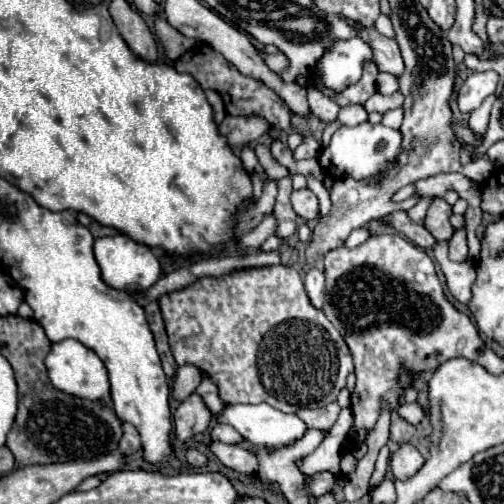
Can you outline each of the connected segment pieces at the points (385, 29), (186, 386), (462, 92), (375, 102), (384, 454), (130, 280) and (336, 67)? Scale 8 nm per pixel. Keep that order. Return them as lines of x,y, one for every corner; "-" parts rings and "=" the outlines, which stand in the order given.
380,14
380,16
378,16
378,20
376,20
374,28
376,28
380,34
384,34
384,36
388,36
388,38
394,38
394,30
392,30
390,18
388,18
386,14
=
190,364
182,366
176,372
174,382
172,382
172,398
178,402
186,400
186,396
190,396
196,390
196,386
202,382
202,378
204,376
196,366
190,366
=
472,72
458,90
458,108
460,112
476,110
490,94
496,92
498,74
496,72
=
394,92
392,96
382,96
382,94
374,94
366,104
364,104
364,108
368,110
368,112
372,112
372,110
376,110
376,112
380,112
380,114
384,114
384,112
388,112
388,110
392,110
392,108
400,108
402,106
402,94
400,92
=
388,446
382,447
378,454
375,468
370,479
370,489
373,489
385,479
390,464
390,456
391,453
=
116,234
116,236
104,236
94,242
94,256
96,262
102,270
102,278
108,286
124,292
142,292
150,288
158,276
160,276
160,262
152,254
152,250
144,244
134,242
126,234
=
360,38
334,44
334,50
326,52
320,60
324,84
336,92
344,90
362,76
362,62
370,58
370,46

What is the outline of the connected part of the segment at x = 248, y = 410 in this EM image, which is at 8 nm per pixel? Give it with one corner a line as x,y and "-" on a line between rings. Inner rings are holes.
228,404
222,408
222,412
218,412
216,420
222,424
230,424
242,434
244,440
248,440
252,446
258,446
258,448
264,448
264,446
280,448
302,438
306,432
306,424
296,414
278,412
276,408
270,408
270,404

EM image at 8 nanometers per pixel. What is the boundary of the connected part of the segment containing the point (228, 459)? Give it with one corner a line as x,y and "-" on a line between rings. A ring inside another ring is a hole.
212,442
210,444
210,450
216,454
216,458
226,466
226,468
232,468
240,474
256,474
260,464
258,464
258,458
256,454
250,450
250,448
244,448
244,446
230,446
230,444
222,444
222,442

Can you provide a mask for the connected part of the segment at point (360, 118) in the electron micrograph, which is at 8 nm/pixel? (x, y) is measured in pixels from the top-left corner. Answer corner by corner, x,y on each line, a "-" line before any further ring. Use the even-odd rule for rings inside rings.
344,106
338,114
338,120
346,126
356,126
356,124
362,124
368,120
368,114
362,106

